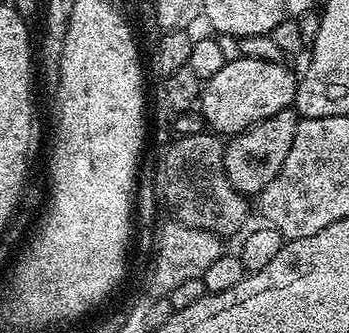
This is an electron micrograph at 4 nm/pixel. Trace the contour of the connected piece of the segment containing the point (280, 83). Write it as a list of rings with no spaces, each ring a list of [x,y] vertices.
[[[236,58],[226,61],[215,77],[204,80],[201,89],[201,115],[208,130],[221,137],[238,135],[267,117],[275,117],[275,113],[290,110],[297,97],[298,76],[293,76],[284,62]]]

